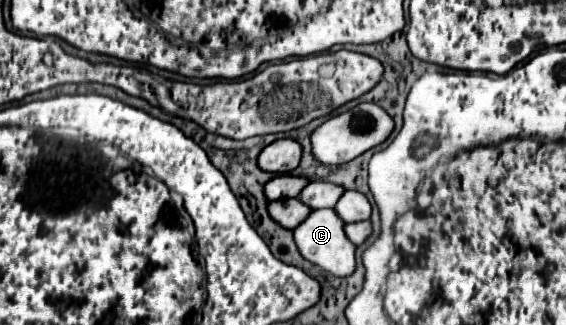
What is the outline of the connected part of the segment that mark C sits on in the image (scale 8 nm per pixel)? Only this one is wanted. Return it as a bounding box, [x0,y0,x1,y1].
[294,208,356,276]

